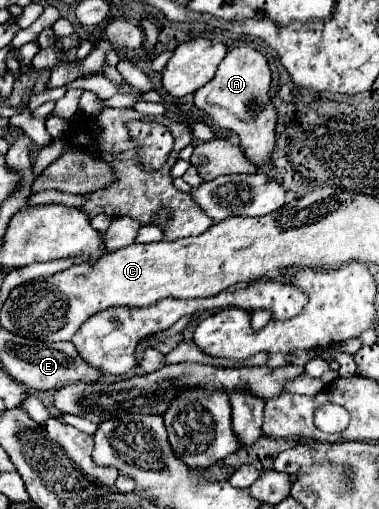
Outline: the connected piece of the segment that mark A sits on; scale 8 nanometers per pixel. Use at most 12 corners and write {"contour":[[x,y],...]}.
{"contour":[[226,53],[194,105],[270,167],[276,111],[266,57]]}

